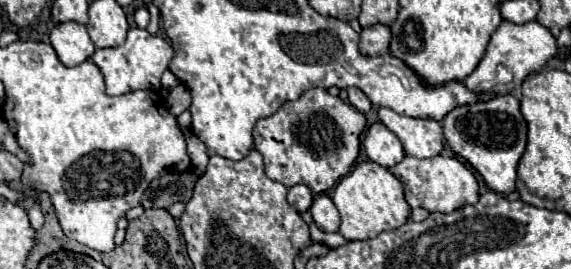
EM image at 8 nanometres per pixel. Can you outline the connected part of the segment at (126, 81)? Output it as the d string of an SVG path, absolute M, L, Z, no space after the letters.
M134 27L128 31L128 39L124 45L112 49L96 49L92 61L94 65L98 65L104 77L106 95L118 97L136 89L148 89L148 91L160 89L160 75L168 69L172 57L174 57L174 49L166 39L148 35L148 31Z

